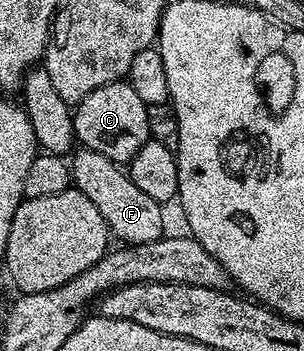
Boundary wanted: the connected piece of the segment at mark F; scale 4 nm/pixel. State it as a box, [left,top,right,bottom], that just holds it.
[69,147,164,246]

